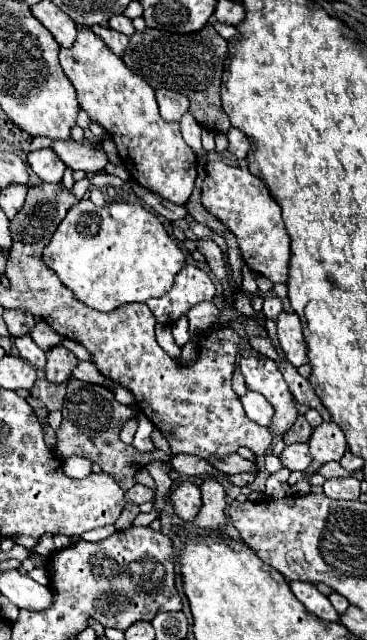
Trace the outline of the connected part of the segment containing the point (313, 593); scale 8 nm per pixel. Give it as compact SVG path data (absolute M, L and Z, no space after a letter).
M289 582L293 594L297 596L297 600L317 618L321 620L329 620L329 622L337 622L339 616L335 614L335 608L331 606L329 598L323 596L315 584L307 584L307 582Z

